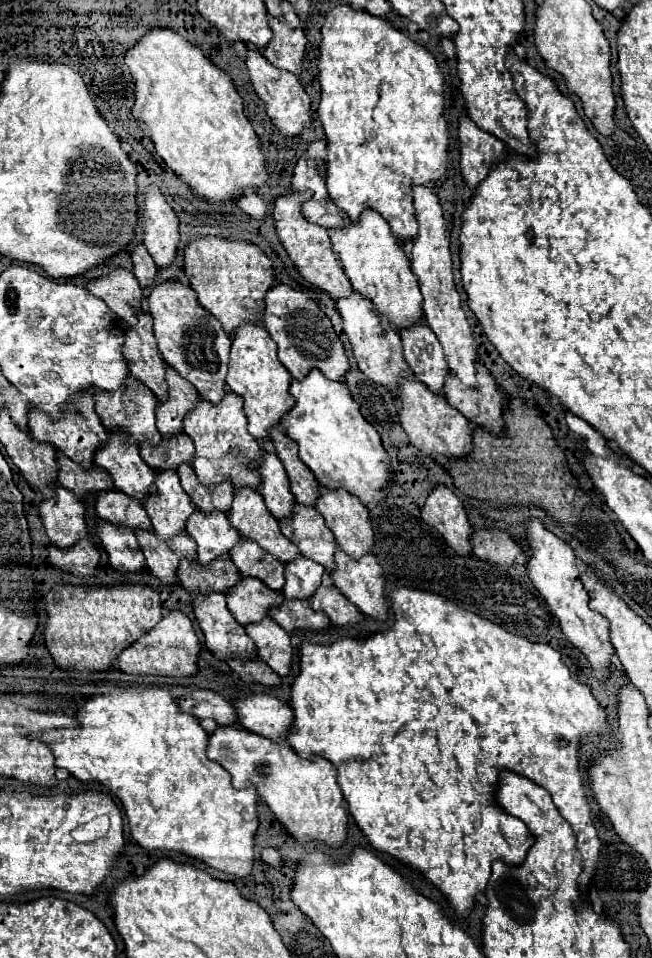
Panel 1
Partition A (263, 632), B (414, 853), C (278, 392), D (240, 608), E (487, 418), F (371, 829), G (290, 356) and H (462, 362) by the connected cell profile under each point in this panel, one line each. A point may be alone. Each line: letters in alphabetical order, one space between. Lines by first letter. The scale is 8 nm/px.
A
B F
C
D
E
G
H

